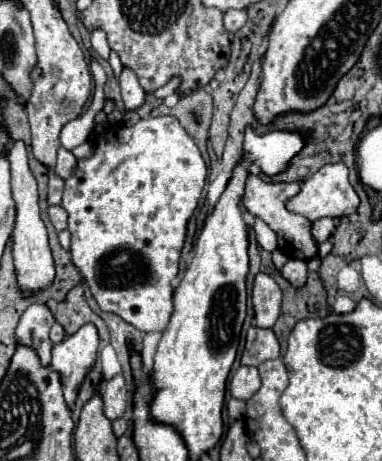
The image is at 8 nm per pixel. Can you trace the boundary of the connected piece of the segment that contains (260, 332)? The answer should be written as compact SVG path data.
M251 327L247 331L247 343L245 343L241 363L257 367L267 359L277 359L277 357L281 357L281 345L273 329Z

